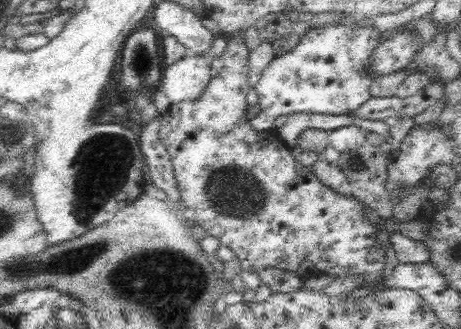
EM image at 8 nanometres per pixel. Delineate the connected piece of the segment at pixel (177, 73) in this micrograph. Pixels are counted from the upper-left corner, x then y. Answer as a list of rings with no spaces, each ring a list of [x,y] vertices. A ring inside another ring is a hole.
[[[185,54],[174,64],[163,67],[160,85],[173,106],[178,102],[196,100],[203,88],[206,88],[212,75],[209,55]]]

